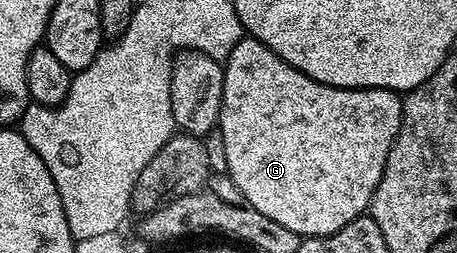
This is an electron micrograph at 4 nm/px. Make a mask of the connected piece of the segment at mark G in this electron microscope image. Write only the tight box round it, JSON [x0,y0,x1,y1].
[218,37,404,237]

